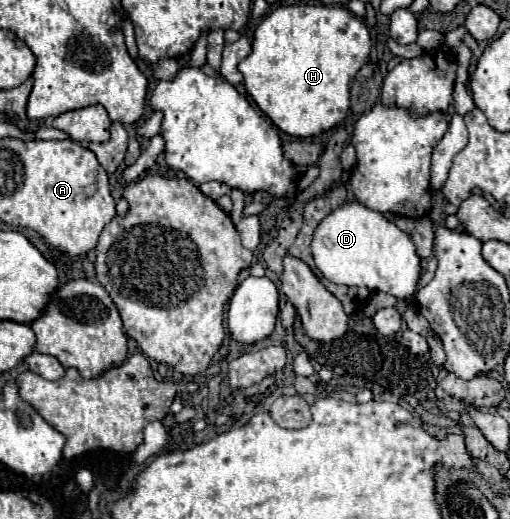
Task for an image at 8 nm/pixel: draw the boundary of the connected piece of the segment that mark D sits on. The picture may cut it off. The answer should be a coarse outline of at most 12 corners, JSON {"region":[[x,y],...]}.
{"region":[[352,201],[312,237],[336,285],[414,295],[420,259],[408,233]]}

